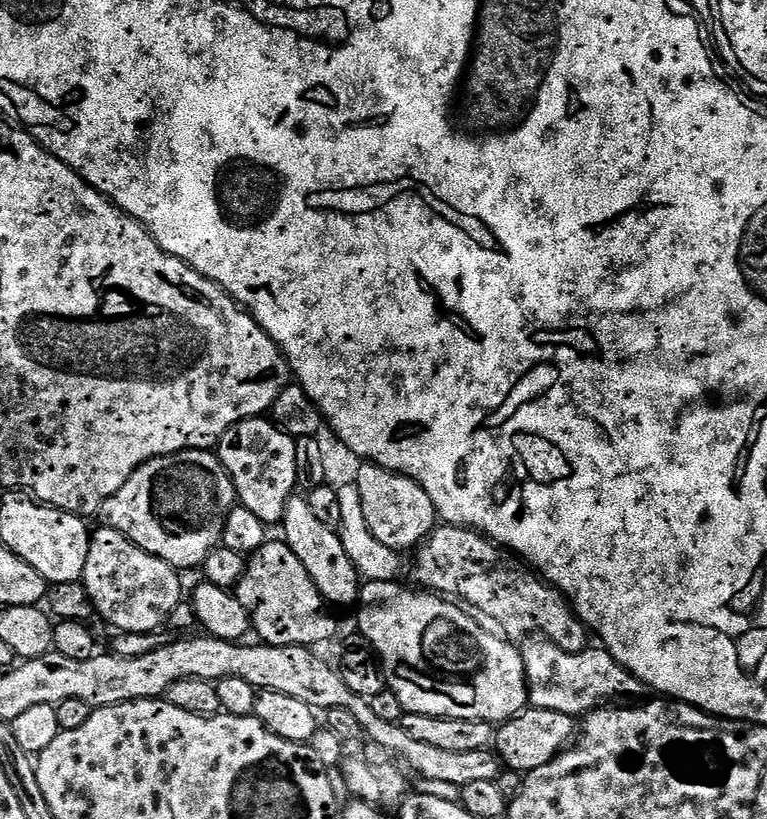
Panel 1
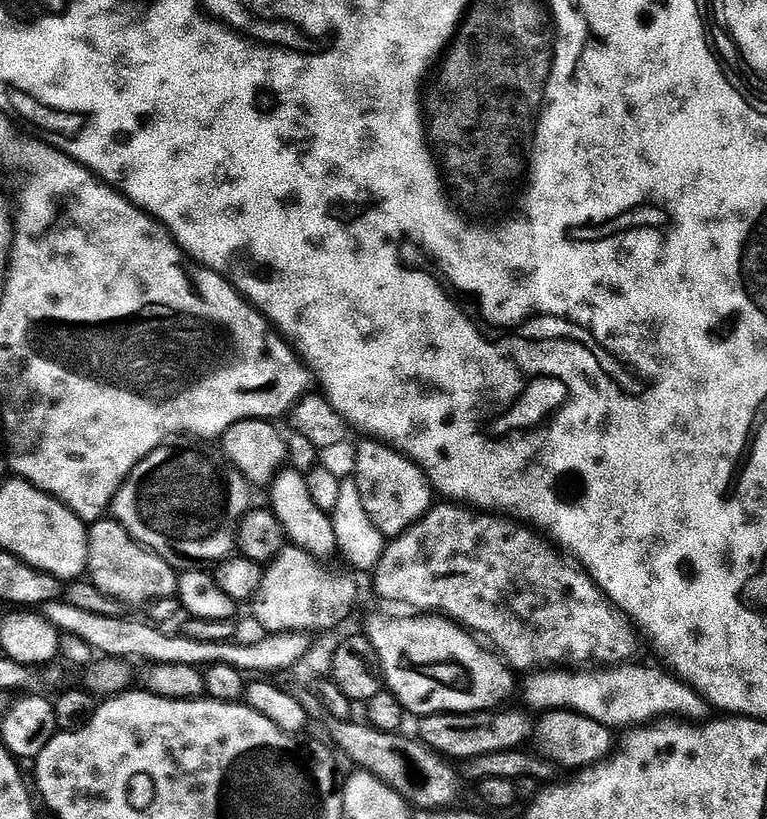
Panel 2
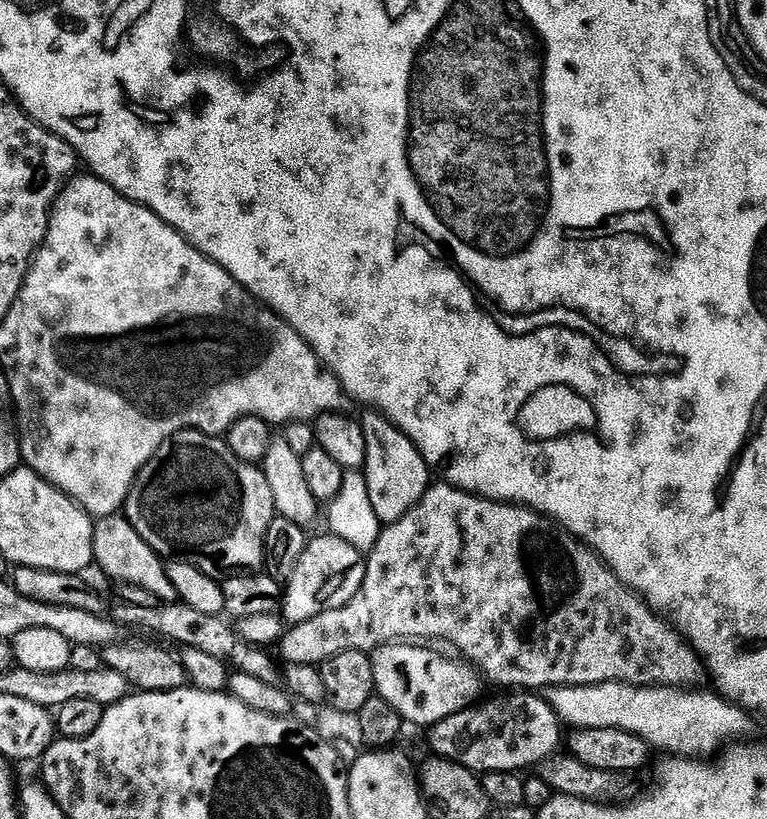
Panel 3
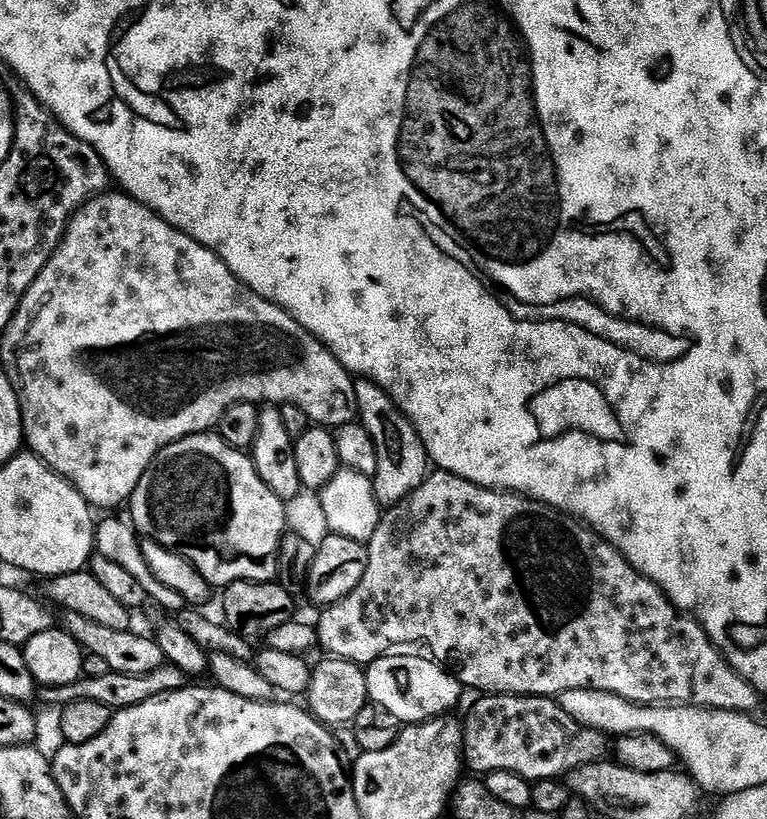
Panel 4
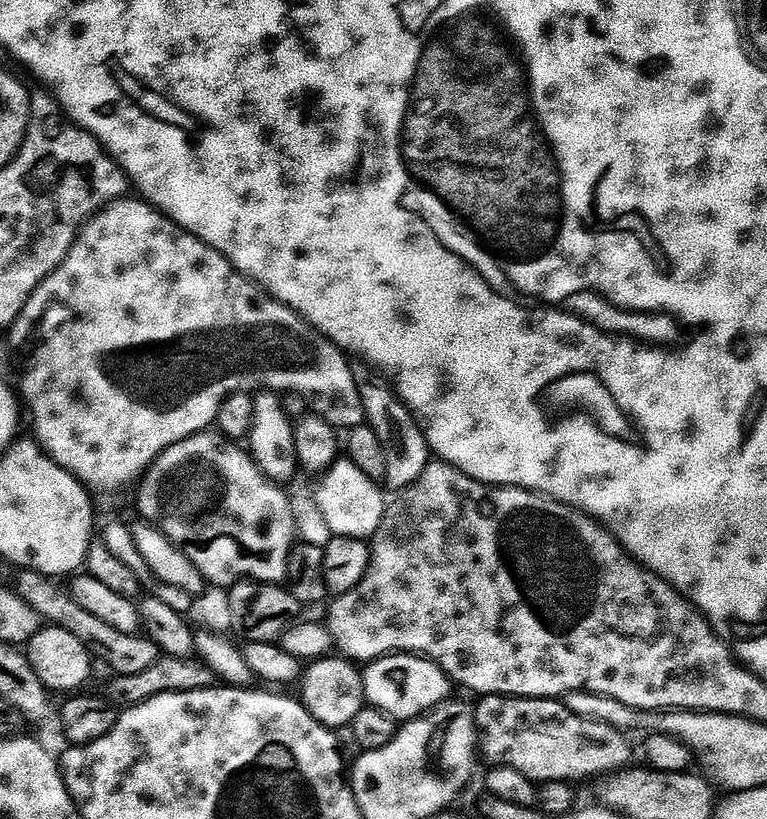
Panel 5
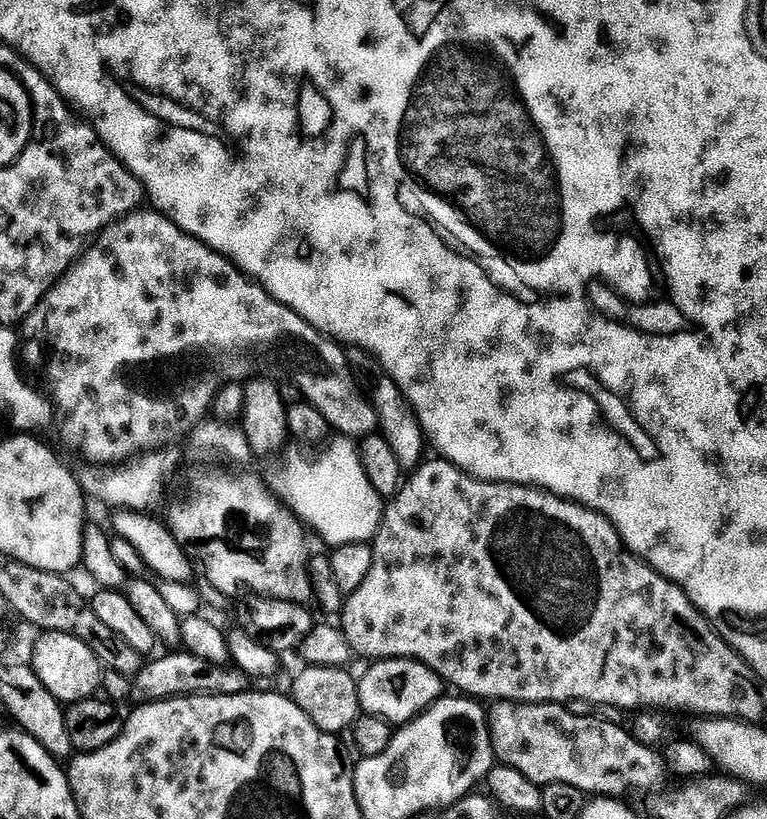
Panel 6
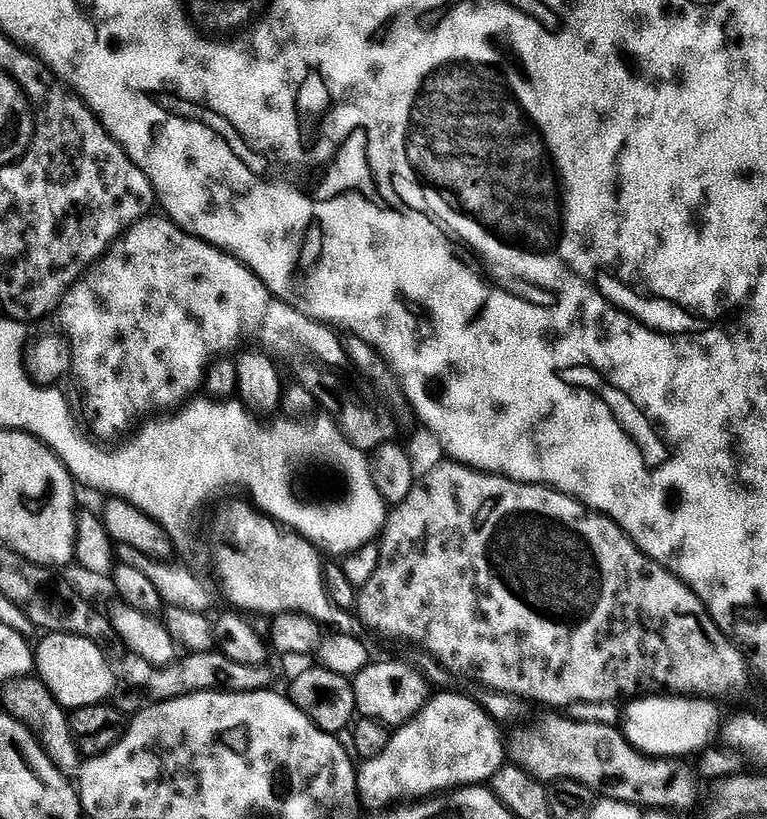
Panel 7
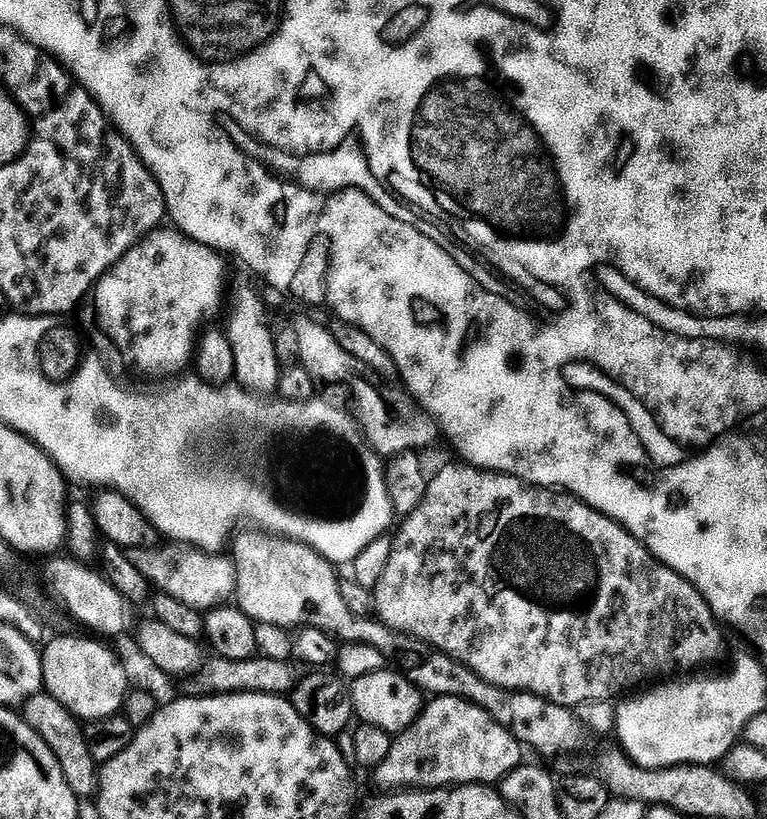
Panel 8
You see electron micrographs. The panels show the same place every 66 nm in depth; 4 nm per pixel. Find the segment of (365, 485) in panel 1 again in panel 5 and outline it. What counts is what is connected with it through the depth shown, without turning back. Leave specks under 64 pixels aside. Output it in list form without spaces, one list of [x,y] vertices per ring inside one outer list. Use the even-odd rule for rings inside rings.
[[[361,383],[360,393],[367,425],[374,430],[374,434],[378,434],[378,442],[382,442],[382,446],[388,452],[387,483],[393,484],[396,490],[403,490],[417,480],[422,470],[426,470],[430,462],[430,449],[419,420],[412,415],[395,391],[387,383],[384,384]]]

